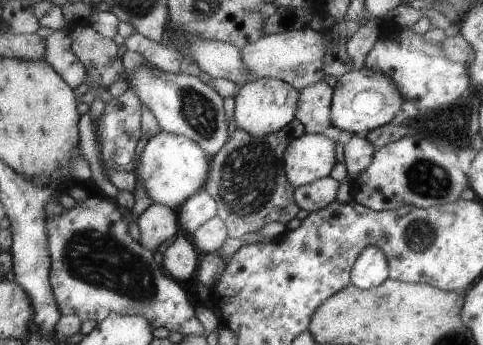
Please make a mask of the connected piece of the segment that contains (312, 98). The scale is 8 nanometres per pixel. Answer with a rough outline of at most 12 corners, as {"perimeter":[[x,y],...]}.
{"perimeter":[[321,81],[300,90],[298,118],[308,134],[332,126],[335,88]]}

